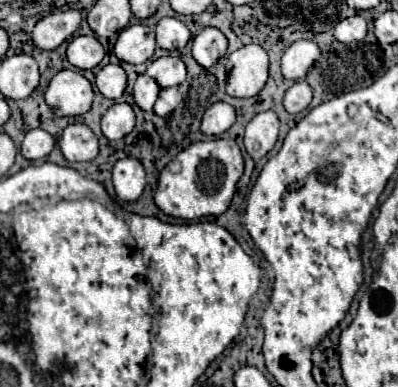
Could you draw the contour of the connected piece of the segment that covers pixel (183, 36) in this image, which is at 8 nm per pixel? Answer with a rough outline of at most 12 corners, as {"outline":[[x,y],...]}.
{"outline":[[179,18],[157,22],[157,46],[181,50],[191,38]]}

